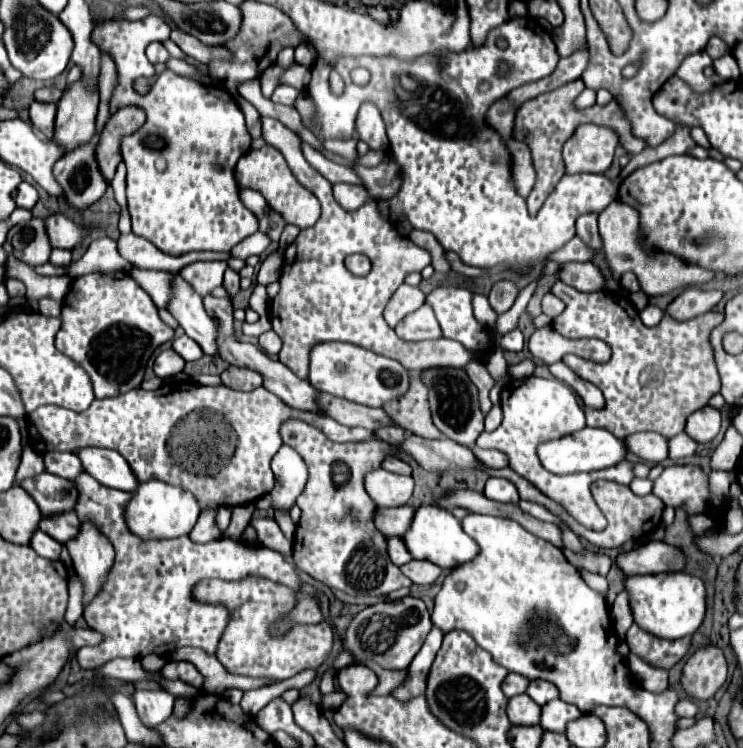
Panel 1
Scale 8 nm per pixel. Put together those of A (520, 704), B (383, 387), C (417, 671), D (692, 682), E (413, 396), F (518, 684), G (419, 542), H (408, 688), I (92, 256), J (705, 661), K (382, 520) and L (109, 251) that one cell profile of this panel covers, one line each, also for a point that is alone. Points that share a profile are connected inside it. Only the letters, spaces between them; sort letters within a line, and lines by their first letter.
A
B
C H
D J
E
F
G
I L
K

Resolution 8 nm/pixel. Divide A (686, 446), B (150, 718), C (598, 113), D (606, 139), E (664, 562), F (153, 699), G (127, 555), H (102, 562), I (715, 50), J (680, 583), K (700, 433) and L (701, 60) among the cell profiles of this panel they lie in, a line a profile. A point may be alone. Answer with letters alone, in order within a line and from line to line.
A
B F
C
D
E
G
H
I
J
K
L

